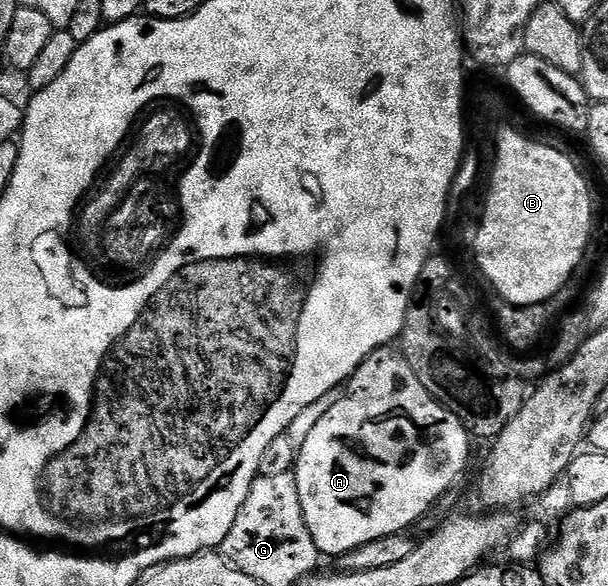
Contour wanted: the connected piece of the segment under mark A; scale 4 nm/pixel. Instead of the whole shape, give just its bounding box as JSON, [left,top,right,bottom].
[295,346,471,558]

